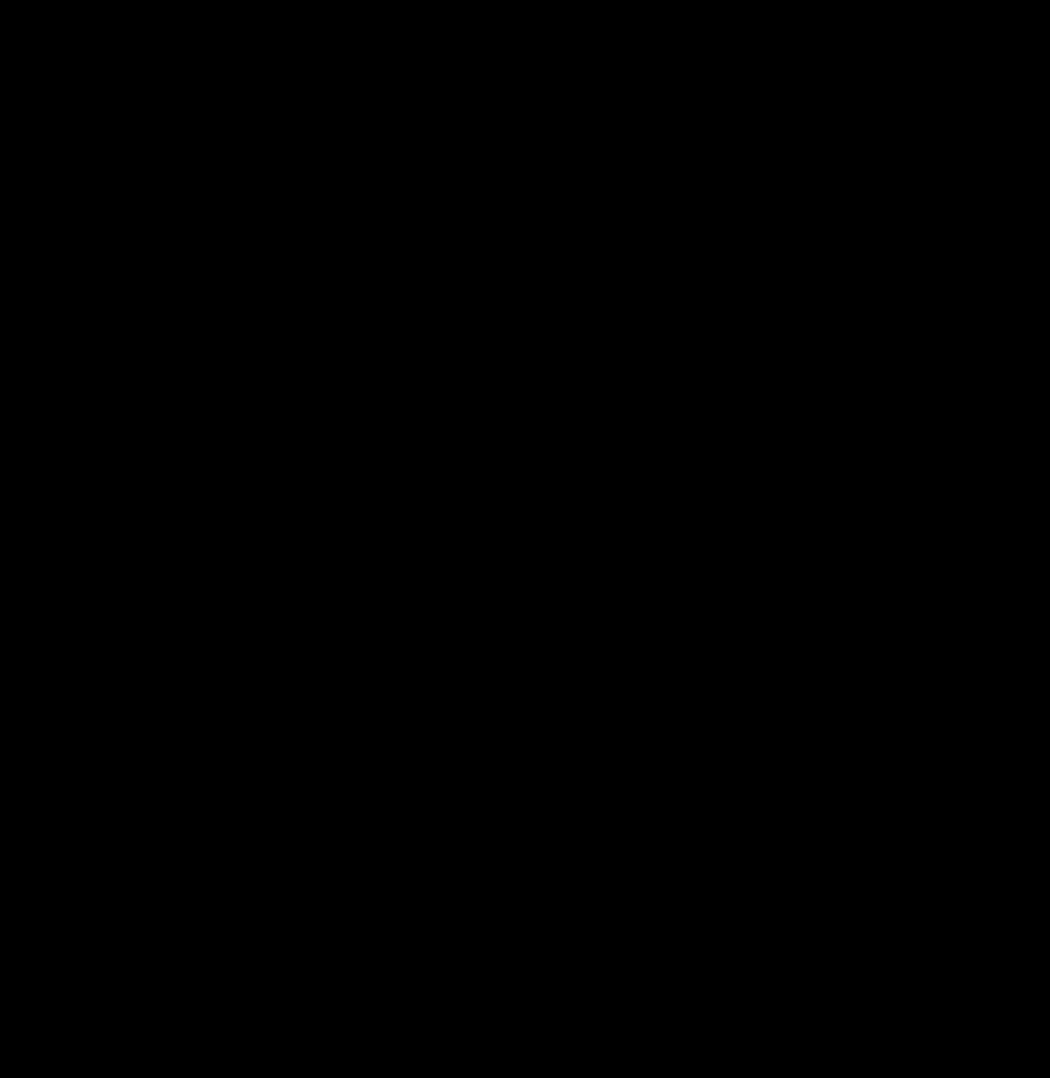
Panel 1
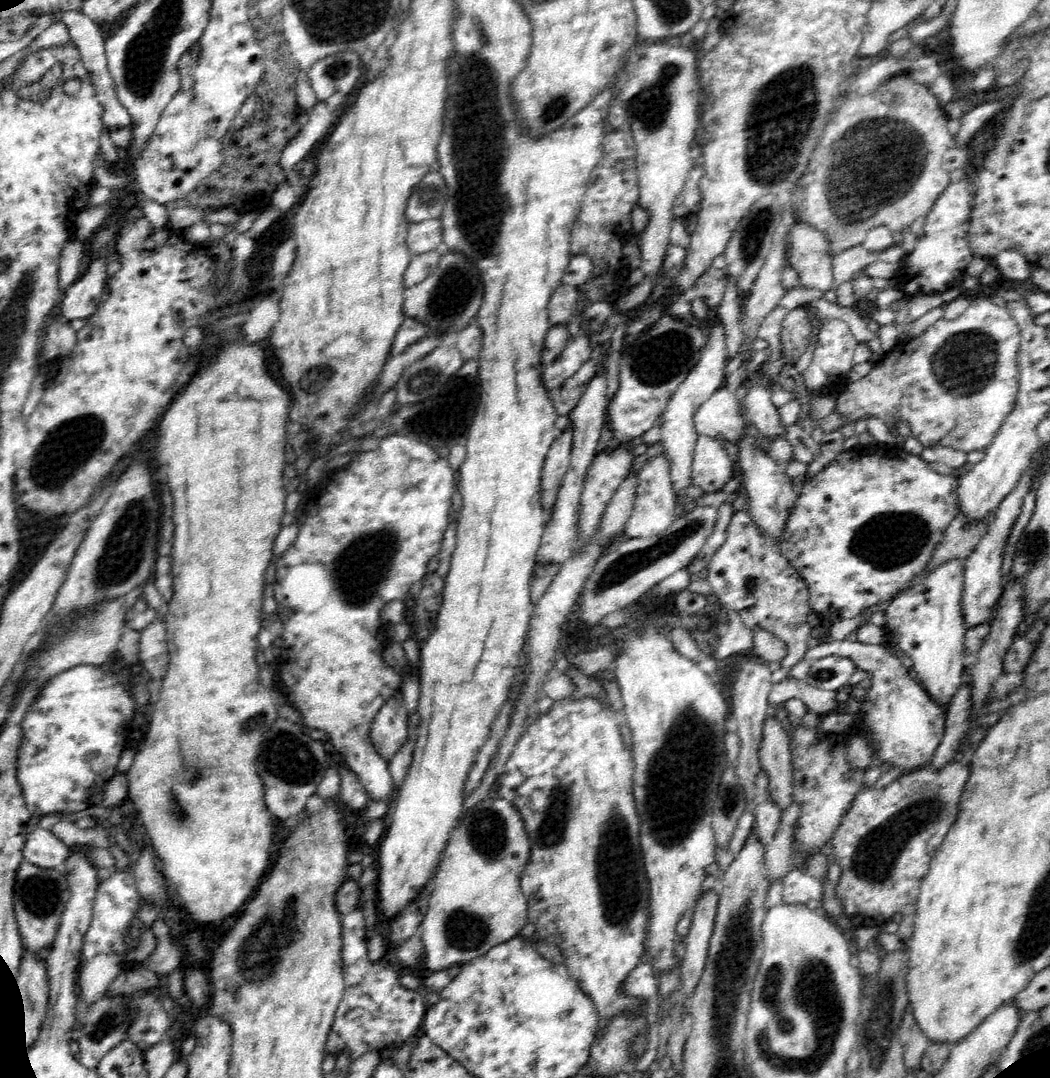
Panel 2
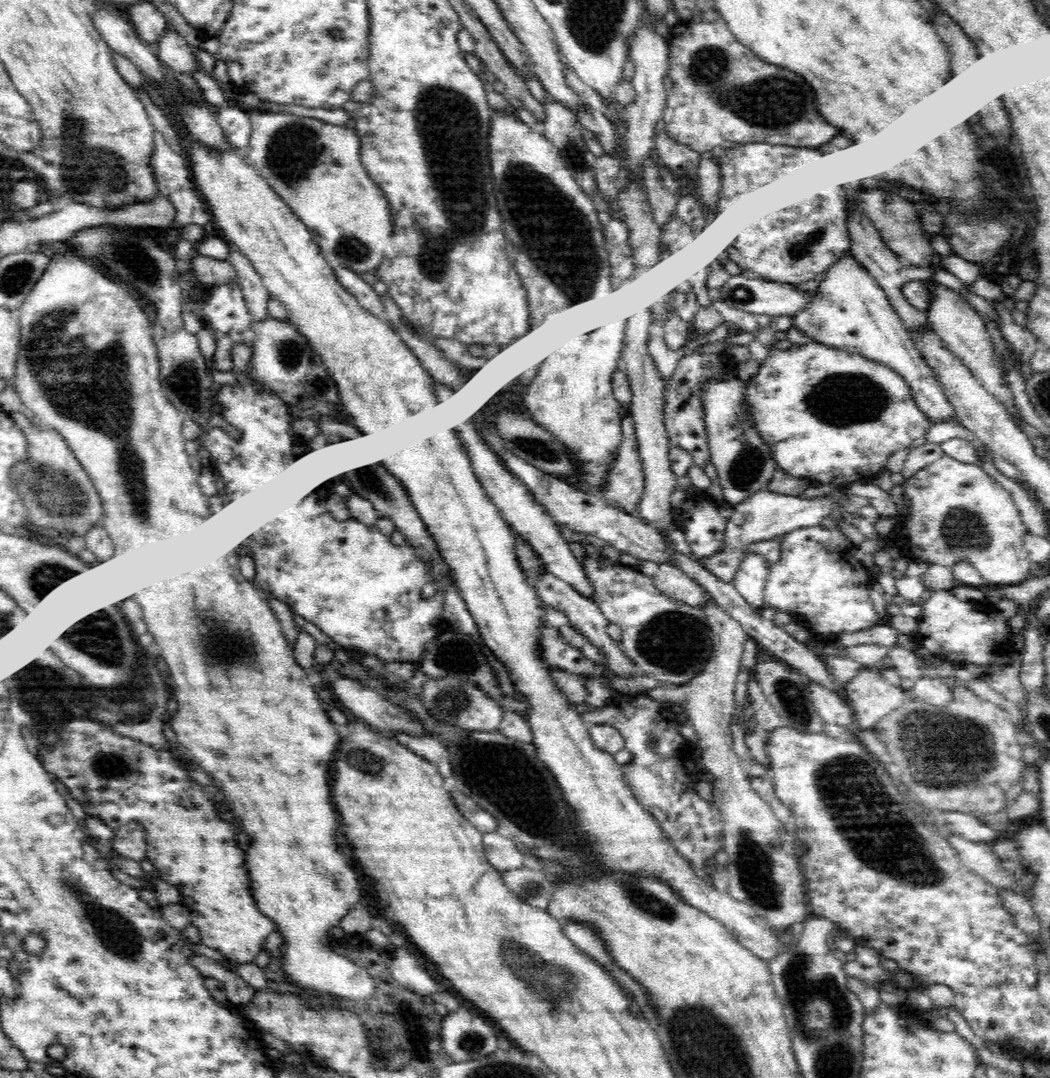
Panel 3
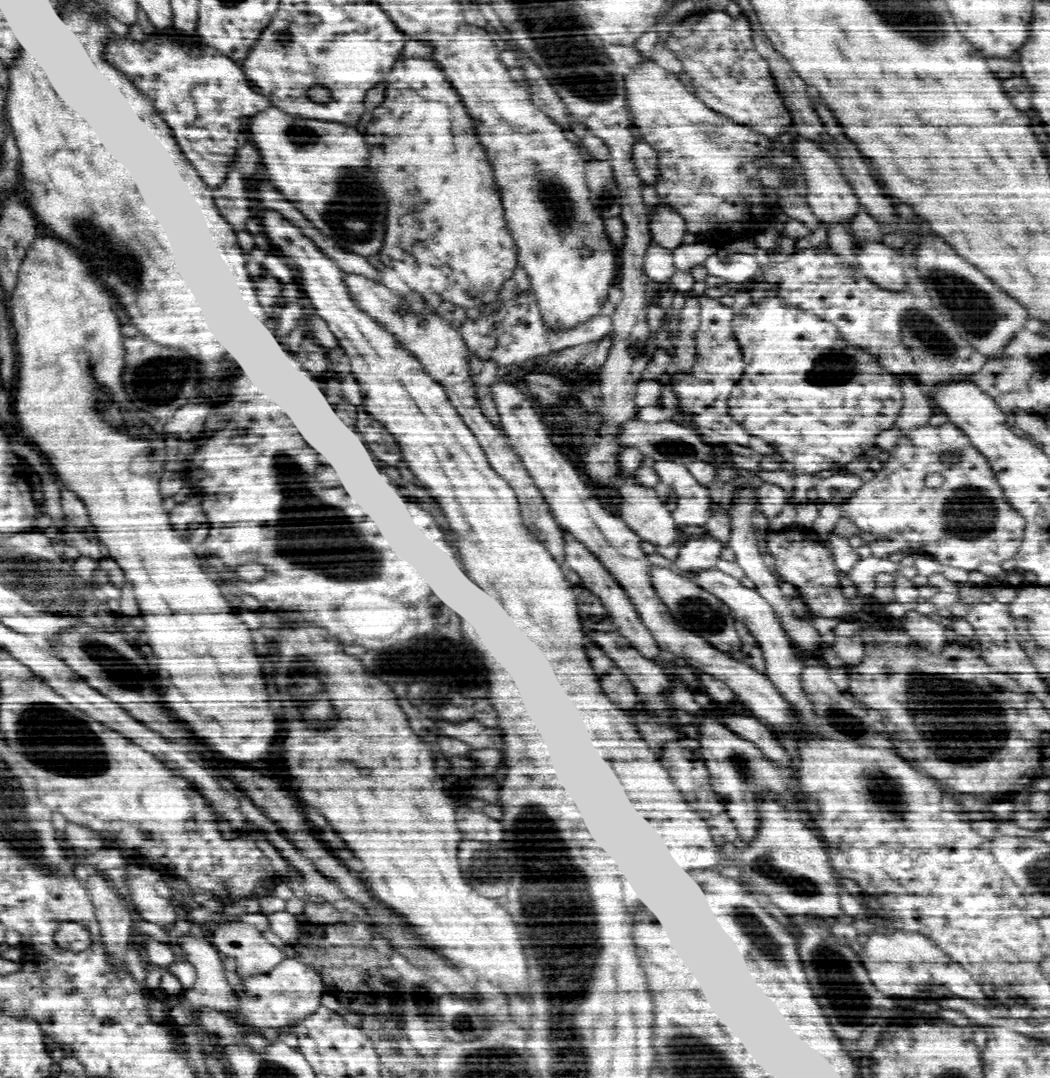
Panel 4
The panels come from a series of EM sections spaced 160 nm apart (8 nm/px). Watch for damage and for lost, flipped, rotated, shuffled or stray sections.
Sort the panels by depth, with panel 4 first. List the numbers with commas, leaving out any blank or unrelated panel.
4, 2, 3

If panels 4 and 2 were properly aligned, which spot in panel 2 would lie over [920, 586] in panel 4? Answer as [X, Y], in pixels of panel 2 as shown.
[892, 311]

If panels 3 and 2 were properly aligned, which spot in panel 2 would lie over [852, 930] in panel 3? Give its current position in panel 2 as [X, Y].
[721, 25]

